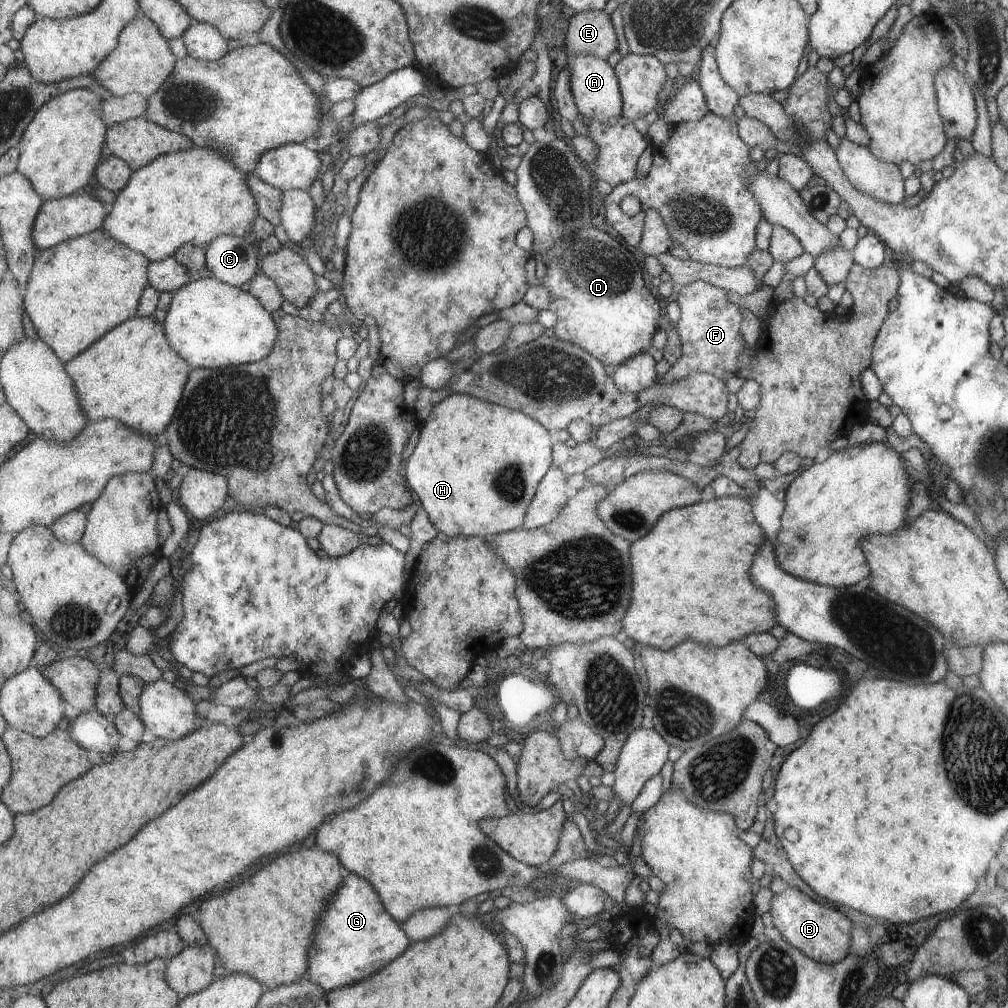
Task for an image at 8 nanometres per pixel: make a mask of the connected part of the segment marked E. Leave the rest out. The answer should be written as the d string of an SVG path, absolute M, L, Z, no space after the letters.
M581 11L568 19L564 37L567 57L591 55L606 60L617 47L613 26L603 11Z

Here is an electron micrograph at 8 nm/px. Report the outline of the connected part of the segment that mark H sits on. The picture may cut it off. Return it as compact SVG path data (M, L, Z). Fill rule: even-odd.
M453 393L438 402L431 416L420 425L418 443L407 461L407 482L441 533L450 537L496 536L517 529L526 508L551 464L549 432L526 414L475 395Z

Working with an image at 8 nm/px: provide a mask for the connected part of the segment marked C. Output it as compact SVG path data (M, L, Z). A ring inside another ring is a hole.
M221 235L206 248L206 268L211 272L211 276L236 287L243 286L245 282L252 281L257 276L260 258L258 252L253 250L251 237Z

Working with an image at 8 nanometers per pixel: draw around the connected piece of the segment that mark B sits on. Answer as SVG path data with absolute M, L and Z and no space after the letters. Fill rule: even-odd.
M793 888L772 896L770 910L773 927L791 946L799 949L806 957L828 965L838 963L849 952L852 922L837 910L822 906L811 900L805 893Z

